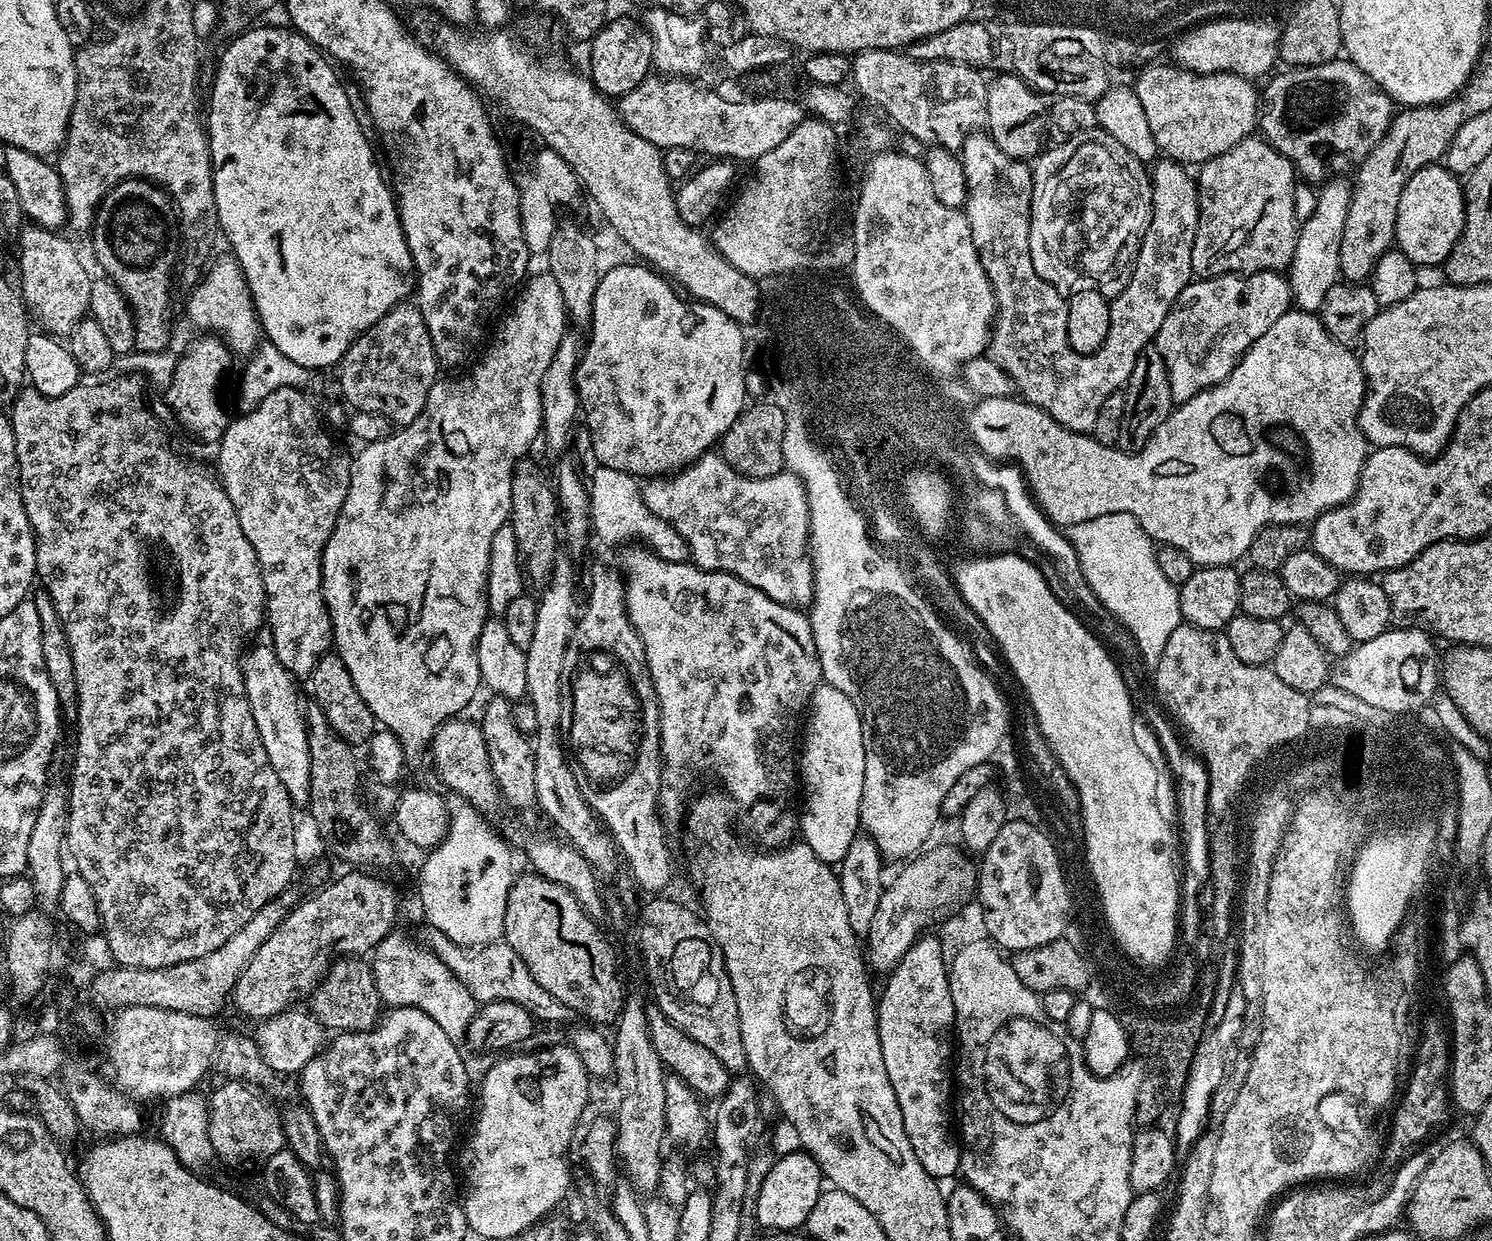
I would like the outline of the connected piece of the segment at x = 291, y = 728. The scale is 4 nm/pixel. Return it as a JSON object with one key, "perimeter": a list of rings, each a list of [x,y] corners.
{"perimeter":[[[268,642],[254,645],[249,652],[247,649],[242,656],[242,667],[250,710],[254,714],[262,746],[266,746],[266,758],[270,758],[270,766],[274,766],[274,774],[278,774],[282,786],[286,786],[286,794],[293,805],[307,805],[310,794],[310,746],[304,708],[296,693],[297,681],[291,672],[280,665],[278,654],[274,654]]]}

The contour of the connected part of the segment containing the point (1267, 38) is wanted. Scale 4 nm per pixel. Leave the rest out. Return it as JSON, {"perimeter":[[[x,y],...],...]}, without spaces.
{"perimeter":[[[1201,22],[1177,35],[1175,42],[1171,59],[1181,69],[1190,72],[1233,72],[1239,76],[1257,78],[1256,76],[1264,75],[1267,77],[1278,64],[1278,59],[1273,55],[1272,31],[1268,28],[1252,27],[1251,24],[1216,22],[1215,25],[1209,25]]]}

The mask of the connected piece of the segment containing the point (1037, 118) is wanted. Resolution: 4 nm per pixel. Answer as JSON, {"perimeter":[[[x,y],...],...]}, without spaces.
{"perimeter":[[[996,74],[988,80],[988,93],[986,94],[986,125],[987,135],[991,136],[992,141],[1006,154],[1015,160],[1025,162],[1031,161],[1040,155],[1045,147],[1044,139],[1050,136],[1050,108],[1046,103],[1045,97],[1036,89],[1030,87],[1025,80],[1020,79],[1015,74]]]}

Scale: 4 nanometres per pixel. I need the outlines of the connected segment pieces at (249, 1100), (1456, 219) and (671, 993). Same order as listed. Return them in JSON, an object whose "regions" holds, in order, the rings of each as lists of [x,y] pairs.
{"regions":[[[[225,1079],[223,1083],[213,1096],[211,1094],[208,1105],[208,1136],[215,1155],[224,1159],[232,1168],[244,1168],[247,1164],[263,1166],[286,1147],[283,1126],[280,1124],[281,1113],[276,1108],[272,1109],[258,1093],[251,1092],[252,1088],[247,1083],[234,1079]]],[[[1443,163],[1427,164],[1402,190],[1398,198],[1395,247],[1410,262],[1443,265],[1464,233],[1464,184]]],[[[667,896],[653,897],[640,914],[640,948],[646,968],[646,976],[652,988],[655,1005],[666,1014],[668,1020],[682,1029],[690,1038],[706,1046],[731,1075],[745,1075],[749,1071],[745,1047],[742,1046],[741,1018],[738,1017],[737,996],[730,985],[728,971],[724,968],[724,956],[717,946],[707,921],[676,900]]]]}

